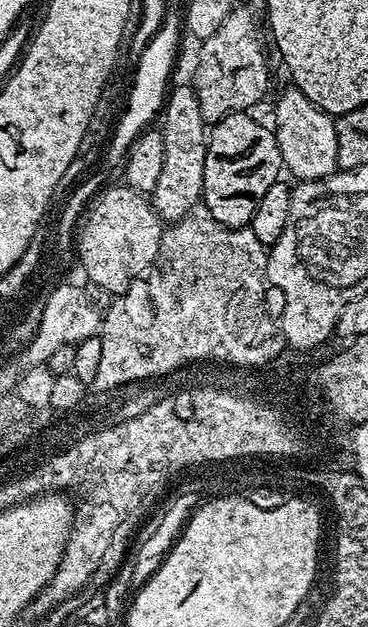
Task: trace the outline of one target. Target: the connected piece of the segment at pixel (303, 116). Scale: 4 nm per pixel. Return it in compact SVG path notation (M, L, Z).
M289 88L276 98L276 143L280 145L280 155L284 170L293 174L293 179L313 182L328 178L338 169L338 132L336 118L315 106L300 90Z

